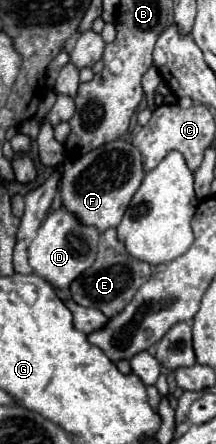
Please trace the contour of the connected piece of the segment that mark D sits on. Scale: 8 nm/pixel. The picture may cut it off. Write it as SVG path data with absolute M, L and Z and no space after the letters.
M56 209L46 215L42 227L28 246L30 267L54 287L68 287L82 271L86 271L94 263L98 239L100 233L94 225L84 225L74 213L66 209Z

